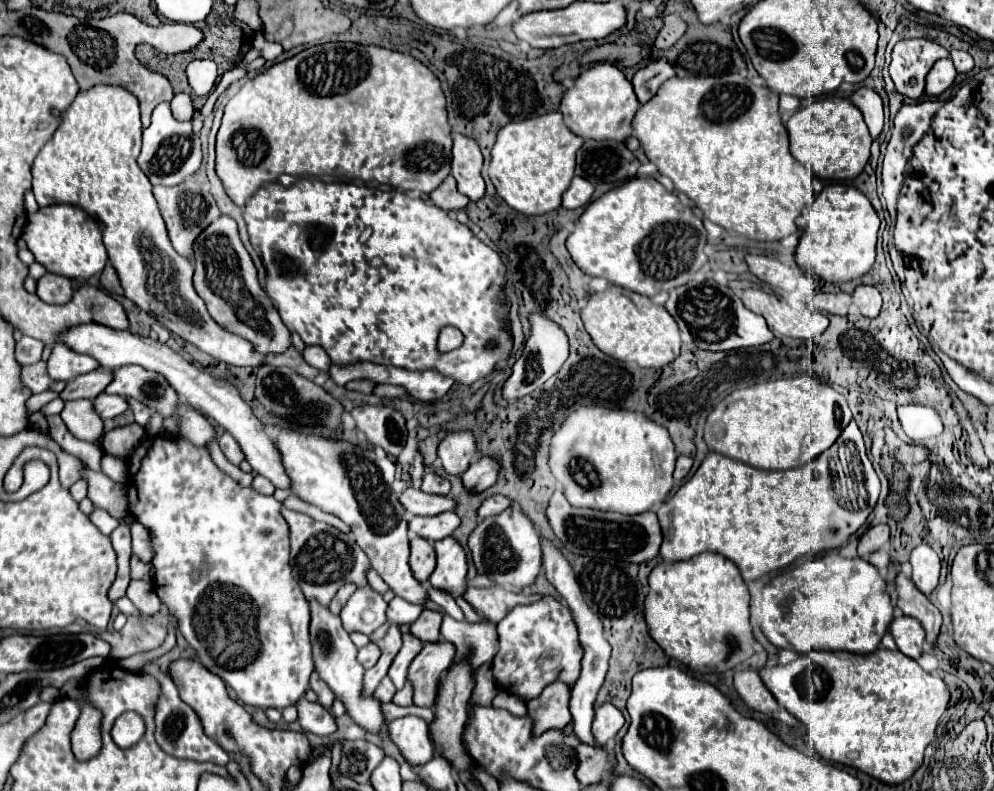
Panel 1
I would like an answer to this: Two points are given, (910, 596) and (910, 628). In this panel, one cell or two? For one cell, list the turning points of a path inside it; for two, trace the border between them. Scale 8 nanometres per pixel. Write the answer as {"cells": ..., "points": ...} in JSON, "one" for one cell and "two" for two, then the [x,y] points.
{"cells":"two","points":[[904,615],[907,615],[908,617],[913,617],[914,619],[917,619],[920,622],[920,625],[922,625],[925,631],[926,647]]}

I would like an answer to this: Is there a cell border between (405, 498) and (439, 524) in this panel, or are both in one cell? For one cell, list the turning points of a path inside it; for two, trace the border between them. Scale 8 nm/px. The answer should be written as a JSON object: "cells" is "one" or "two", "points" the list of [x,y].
{"cells":"two","points":[[408,515],[429,517],[442,514],[446,511],[454,510]]}

